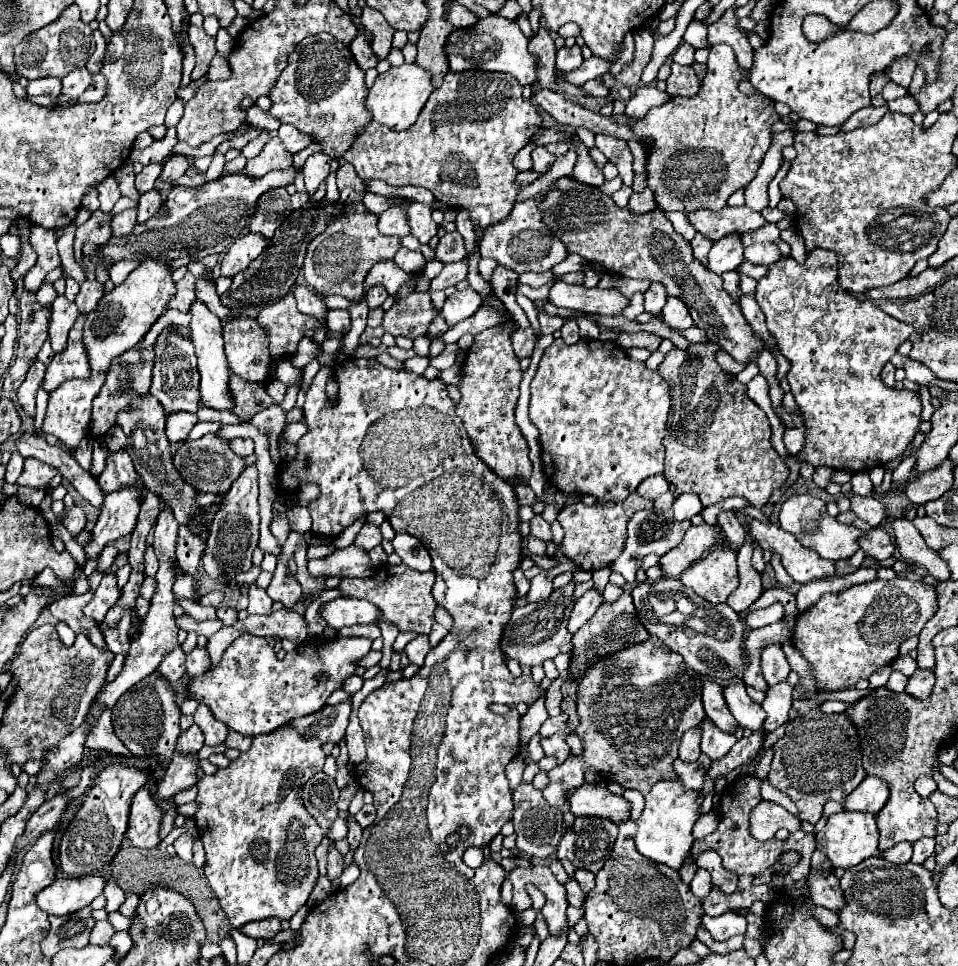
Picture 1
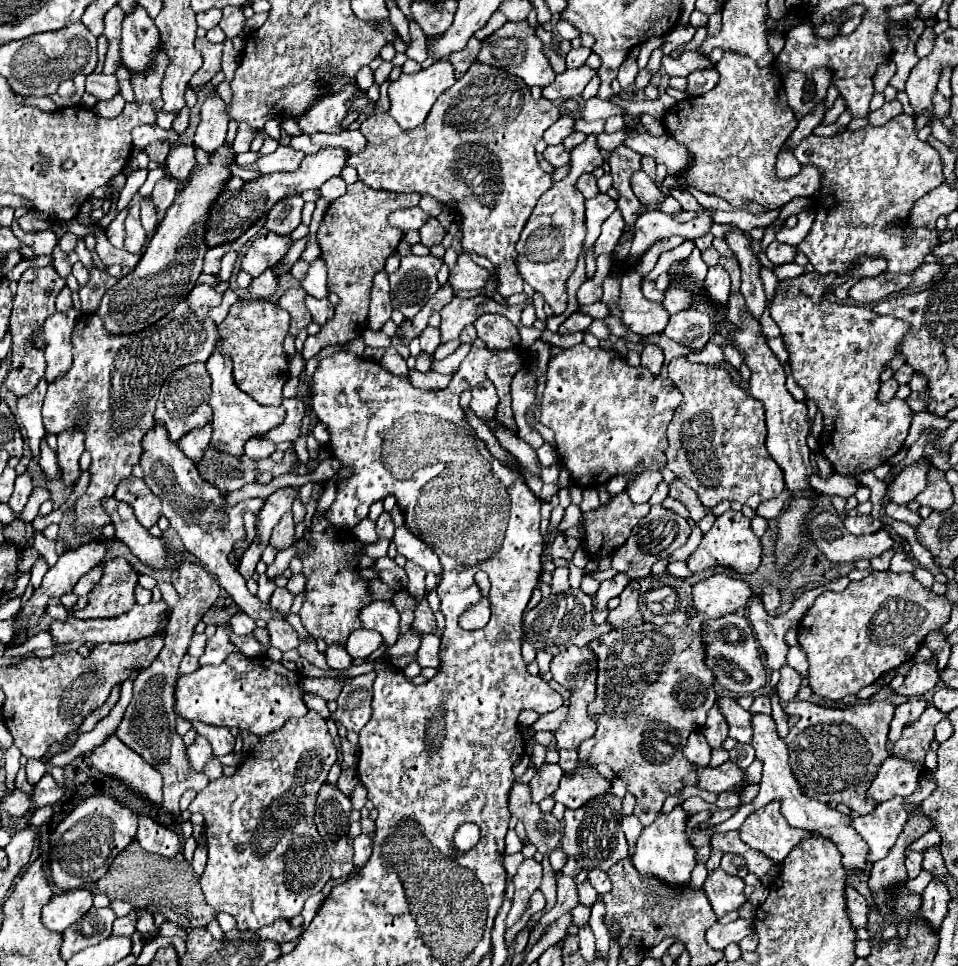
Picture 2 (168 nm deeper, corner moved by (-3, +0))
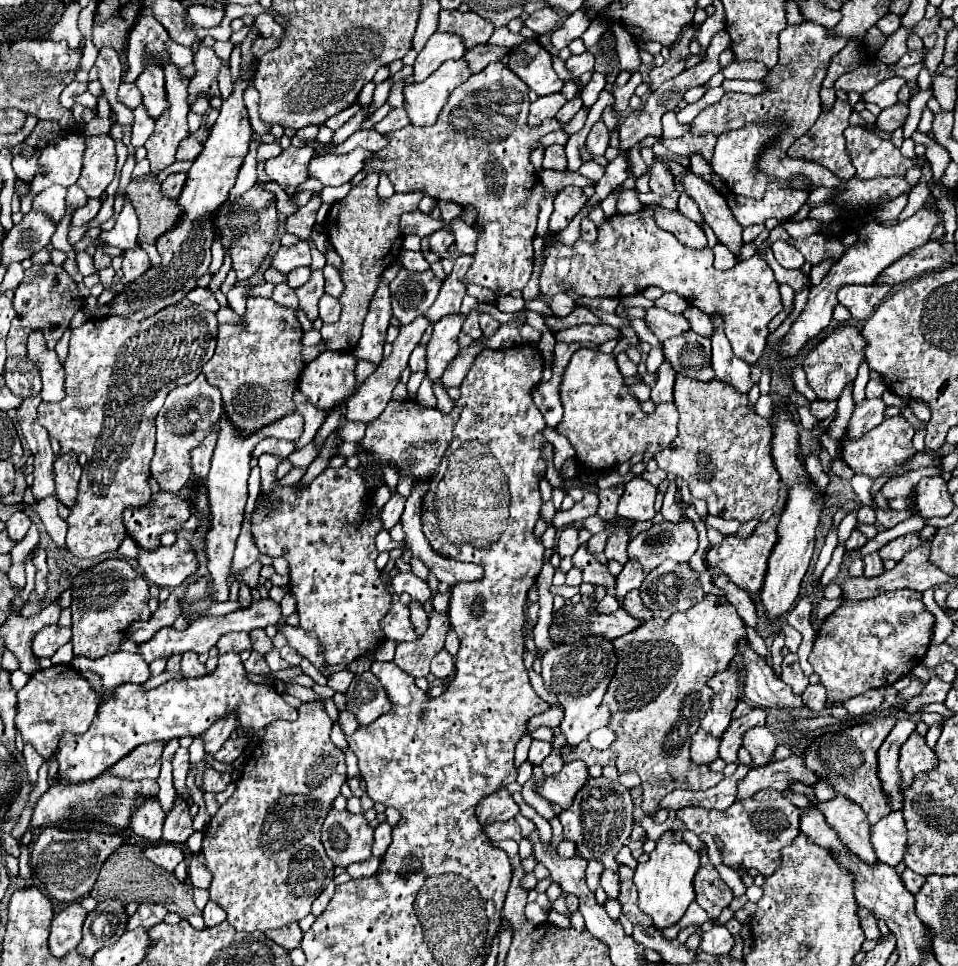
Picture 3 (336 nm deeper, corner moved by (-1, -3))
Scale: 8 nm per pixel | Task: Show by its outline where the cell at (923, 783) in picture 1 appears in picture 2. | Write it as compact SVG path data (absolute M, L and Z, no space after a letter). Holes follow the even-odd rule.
M924 776L922 784L918 786L918 790L912 796L906 796L906 798L896 796L892 800L886 800L872 814L858 816L852 820L852 826L856 828L856 832L864 838L864 842L870 848L872 862L888 856L892 844L896 842L898 834L902 832L908 820L908 812L904 804L920 804L920 800L924 800L924 796L928 796L932 788L934 786Z

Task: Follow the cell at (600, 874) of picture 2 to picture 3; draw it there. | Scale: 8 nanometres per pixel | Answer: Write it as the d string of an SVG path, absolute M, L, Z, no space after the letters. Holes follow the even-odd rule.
M604 869L604 873L600 875L600 887L606 891L608 899L616 899L618 897L618 891L620 891L618 881L620 881L618 875L614 871L610 871L610 869Z

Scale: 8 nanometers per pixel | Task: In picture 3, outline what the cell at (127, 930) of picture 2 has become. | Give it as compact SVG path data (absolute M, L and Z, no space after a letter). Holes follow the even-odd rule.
M140 903L136 913L128 919L126 923L126 929L138 929L138 927L144 927L144 929L150 929L158 923L162 923L164 915L166 915L166 907L162 905L154 905L154 903Z

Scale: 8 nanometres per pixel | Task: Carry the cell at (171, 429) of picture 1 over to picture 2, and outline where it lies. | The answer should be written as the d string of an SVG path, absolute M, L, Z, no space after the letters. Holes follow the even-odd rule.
M206 424L204 428L192 430L190 434L186 434L186 436L178 442L178 446L180 446L180 450L182 450L192 462L200 462L202 456L204 456L204 452L206 452L206 448L210 446L210 438L212 438L212 428L210 428L210 424Z

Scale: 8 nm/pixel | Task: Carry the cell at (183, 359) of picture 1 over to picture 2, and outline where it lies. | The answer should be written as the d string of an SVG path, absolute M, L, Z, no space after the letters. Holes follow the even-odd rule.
M190 364L184 366L180 370L176 370L166 382L164 388L160 392L160 400L156 404L156 412L154 418L164 424L164 428L168 430L168 438L178 444L178 440L182 436L186 436L188 432L202 428L206 424L212 422L212 408L208 406L208 396L212 394L212 386L210 386L210 376L204 364Z

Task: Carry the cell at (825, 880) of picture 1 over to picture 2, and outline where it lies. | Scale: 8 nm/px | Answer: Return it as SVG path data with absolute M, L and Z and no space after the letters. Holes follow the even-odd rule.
M852 886L846 888L846 900L848 900L848 916L852 920L854 928L866 928L868 926L868 904L866 898Z

